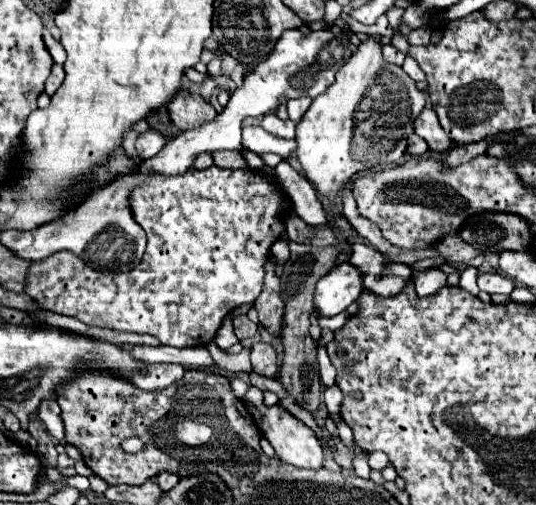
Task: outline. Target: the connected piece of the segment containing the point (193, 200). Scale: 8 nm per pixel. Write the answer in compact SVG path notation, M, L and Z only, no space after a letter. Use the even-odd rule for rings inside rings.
M211 165L207 169L191 169L185 171L183 175L173 175L173 177L163 177L163 175L149 175L147 181L143 183L143 187L133 187L131 195L129 195L129 205L131 205L131 213L133 219L143 227L143 231L147 233L147 247L145 251L145 260L141 260L141 265L137 267L137 271L131 271L129 275L119 275L119 273L103 273L103 271L91 271L87 263L83 263L83 259L79 259L75 253L71 251L57 251L55 255L49 255L47 259L41 259L37 263L31 263L29 273L27 273L27 295L41 307L47 311L55 311L61 315L69 315L75 317L87 325L99 325L99 327L111 327L117 331L129 331L129 333L145 333L145 335L153 335L157 337L163 345L171 345L171 347L199 347L199 345L207 345L215 339L217 329L221 327L221 321L227 313L231 313L235 307L255 301L261 293L263 287L263 263L267 263L267 255L271 253L271 245L281 239L283 231L285 231L285 221L283 215L287 211L287 207L283 207L283 203L287 203L287 195L283 191L283 187L275 181L269 173L265 173L263 169L221 169L217 165Z

